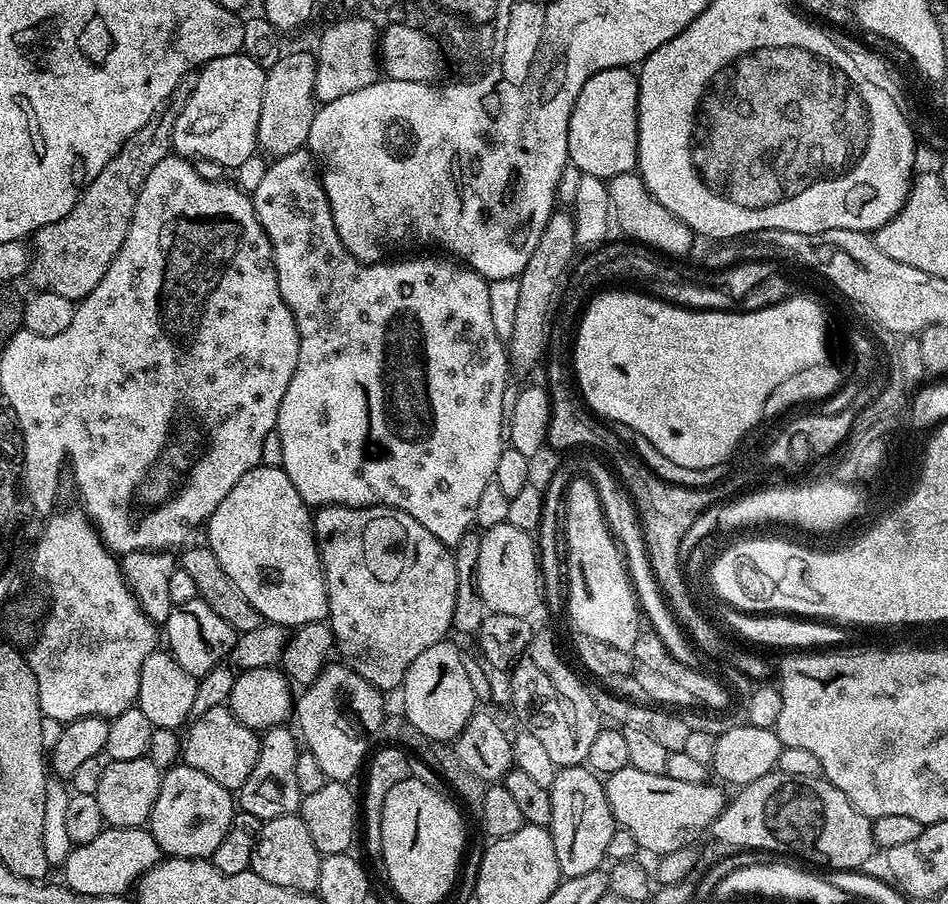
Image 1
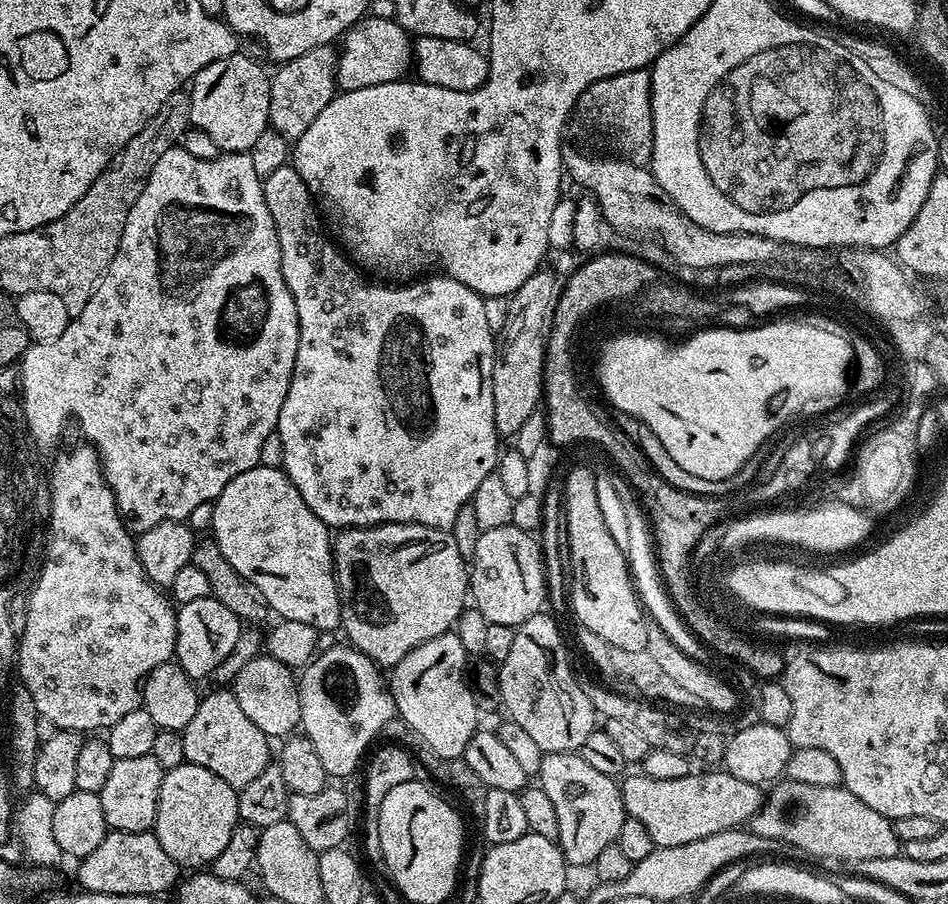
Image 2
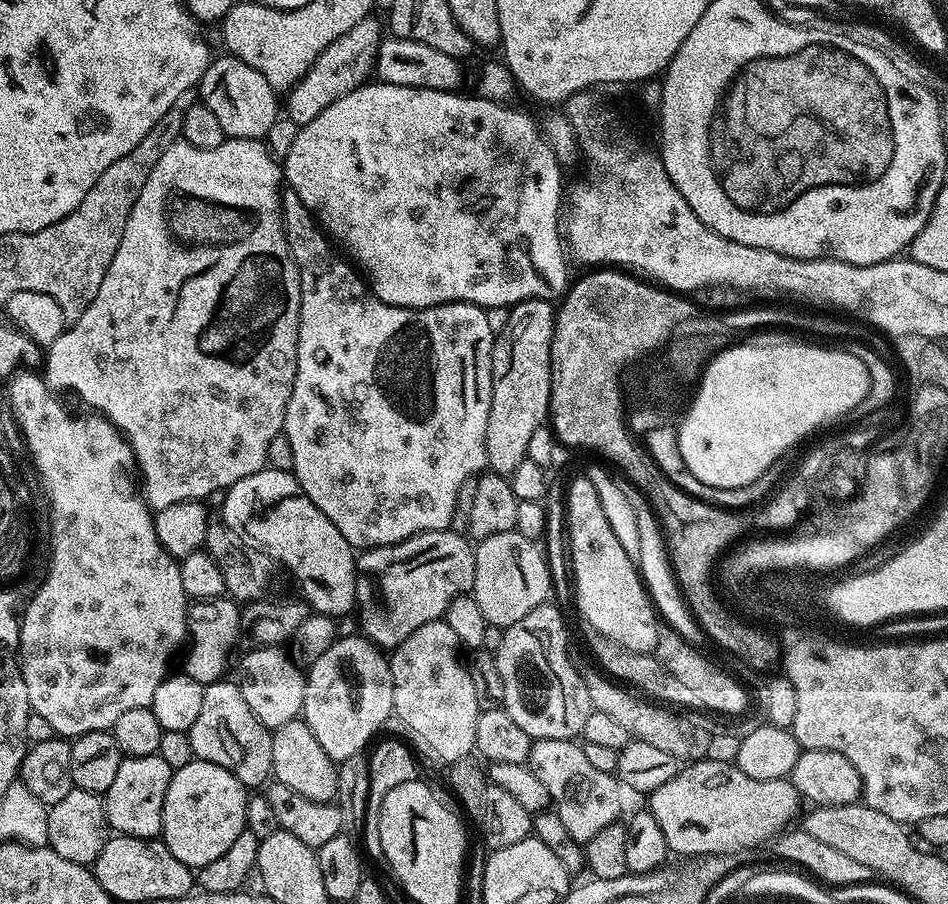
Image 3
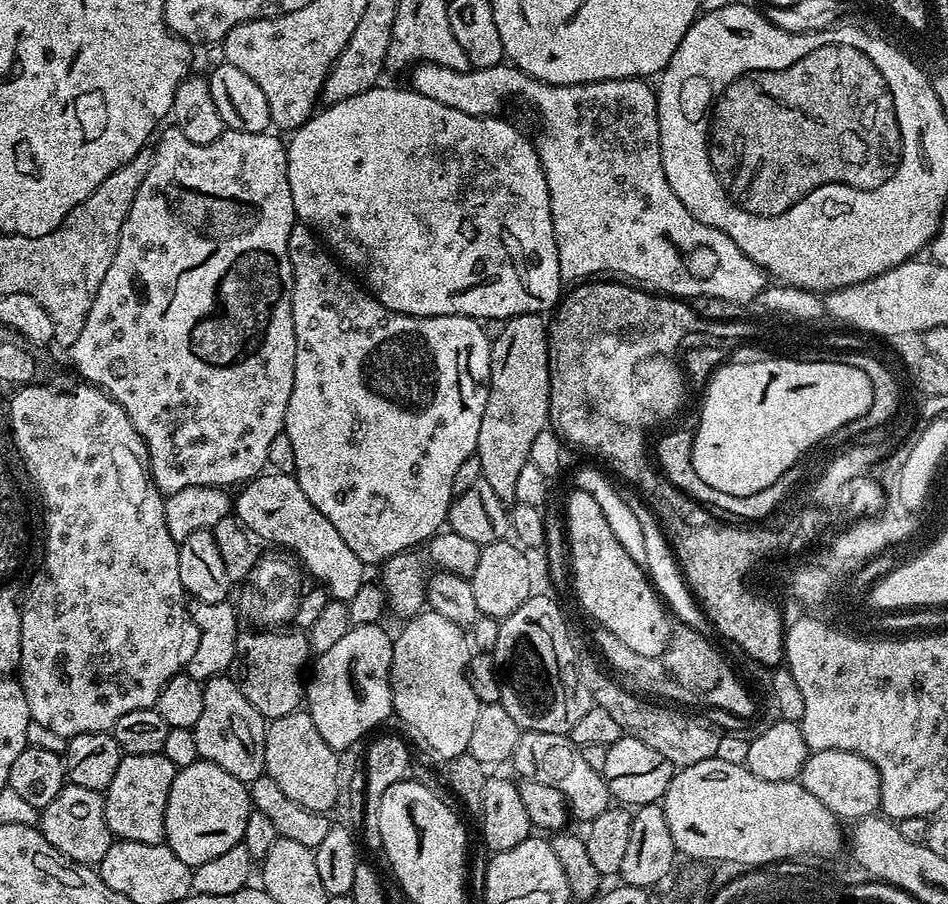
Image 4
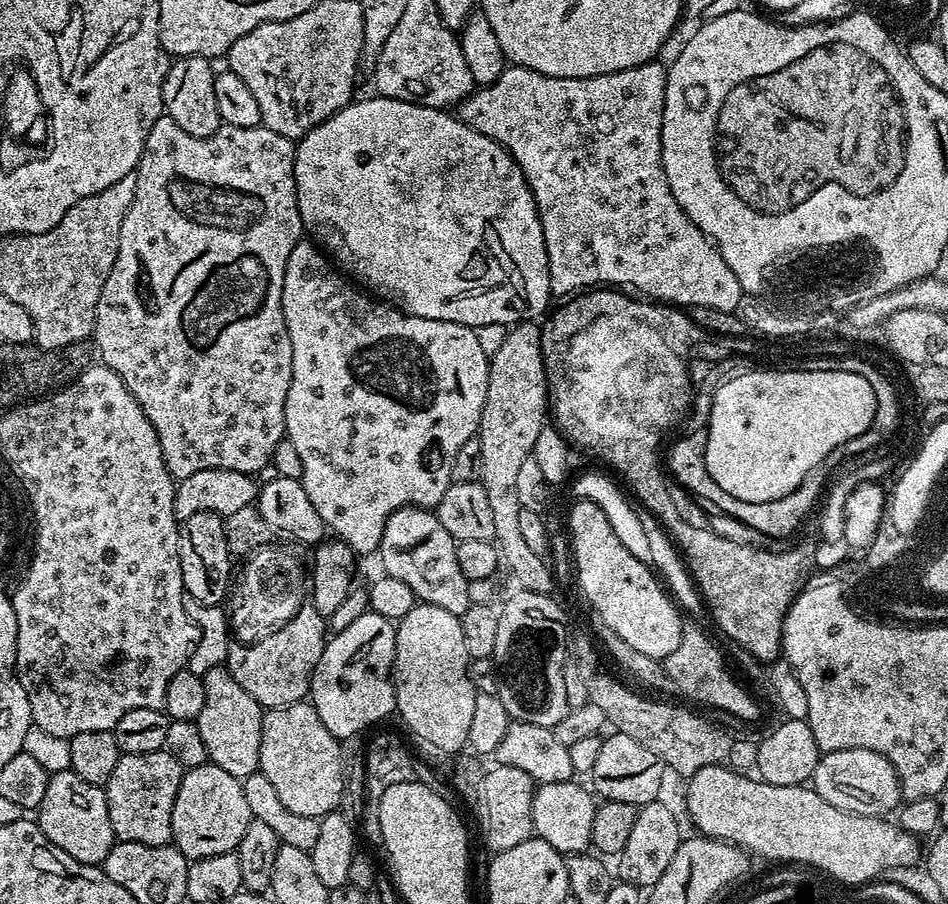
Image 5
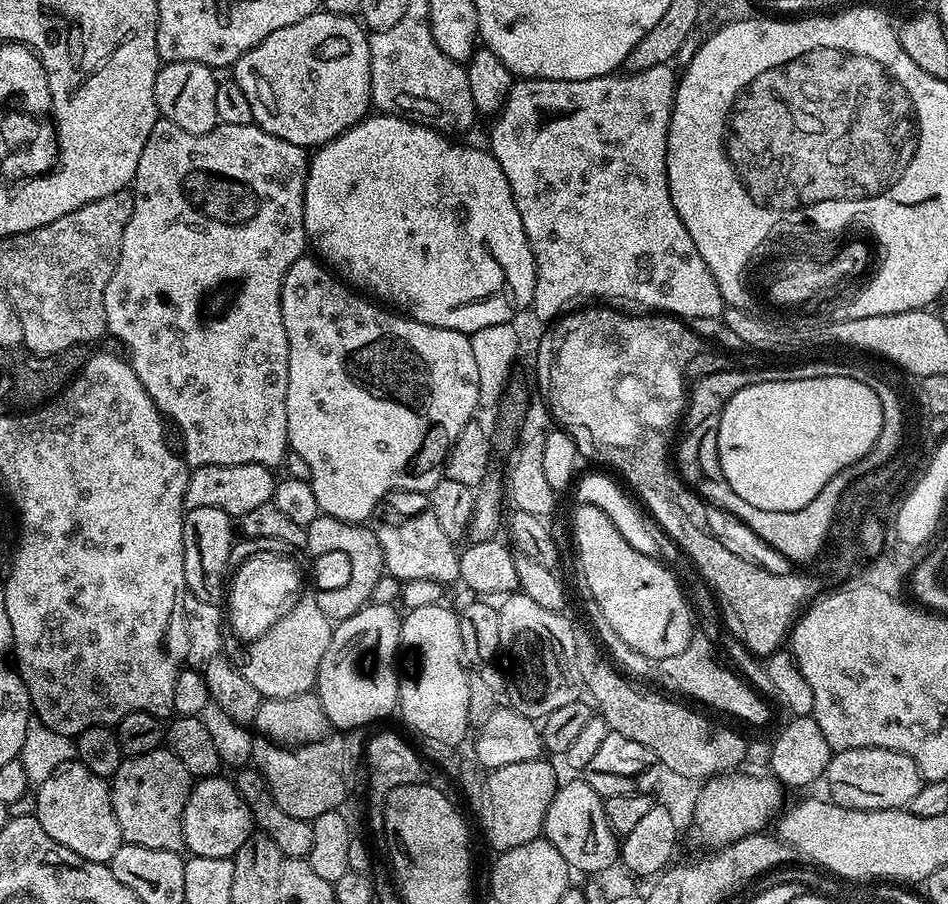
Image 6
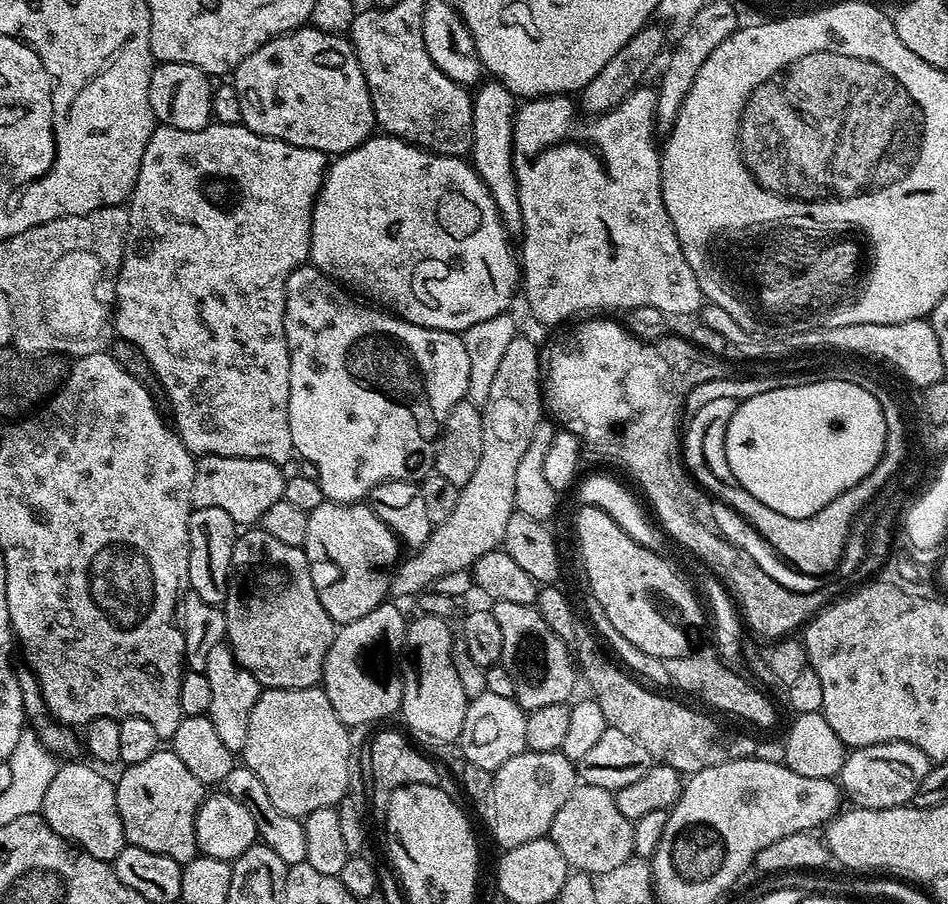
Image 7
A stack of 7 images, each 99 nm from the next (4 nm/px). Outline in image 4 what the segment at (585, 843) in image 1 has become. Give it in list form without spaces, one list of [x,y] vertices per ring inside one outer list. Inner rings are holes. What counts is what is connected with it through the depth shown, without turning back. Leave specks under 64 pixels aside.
[[[542,730],[533,732],[521,731],[518,746],[514,746],[514,754],[510,761],[516,767],[517,777],[530,782],[542,782],[542,786],[554,786],[566,798],[568,811],[581,822],[598,818],[602,810],[610,807],[608,783],[598,770],[593,770],[586,762],[583,751],[577,748],[571,735],[542,734]]]

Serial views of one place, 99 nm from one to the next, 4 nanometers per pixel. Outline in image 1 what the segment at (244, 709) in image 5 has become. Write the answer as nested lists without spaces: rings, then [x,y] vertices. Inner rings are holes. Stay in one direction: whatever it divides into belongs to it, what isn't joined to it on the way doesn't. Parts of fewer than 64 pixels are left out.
[[[226,706],[206,710],[206,714],[195,717],[187,725],[182,736],[182,760],[194,770],[202,770],[206,778],[214,778],[218,786],[229,790],[238,790],[246,778],[250,778],[250,770],[254,770],[254,762],[258,762],[260,753],[260,736],[248,728]]]

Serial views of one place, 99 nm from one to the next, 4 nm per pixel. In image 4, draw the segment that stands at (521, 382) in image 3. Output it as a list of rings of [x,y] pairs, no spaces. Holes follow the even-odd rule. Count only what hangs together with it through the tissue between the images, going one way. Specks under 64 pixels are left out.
[[[522,314],[511,316],[505,321],[505,329],[498,338],[492,341],[490,354],[492,373],[488,379],[488,397],[486,410],[482,410],[482,426],[478,426],[478,446],[474,455],[480,459],[480,474],[490,482],[494,494],[505,502],[515,501],[514,489],[518,483],[518,474],[522,466],[530,462],[530,446],[534,446],[534,438],[549,427],[550,413],[548,395],[550,394],[550,378],[548,377],[548,324],[543,315]]]

